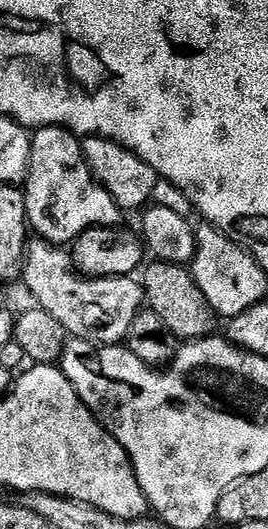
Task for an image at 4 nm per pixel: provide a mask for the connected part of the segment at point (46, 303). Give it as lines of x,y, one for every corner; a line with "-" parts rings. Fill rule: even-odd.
42,239
27,242
22,284
27,284
38,308
49,311
72,338
94,341
96,345
118,345
126,342
133,319
144,308
142,284
134,276
85,277
76,271
66,248

